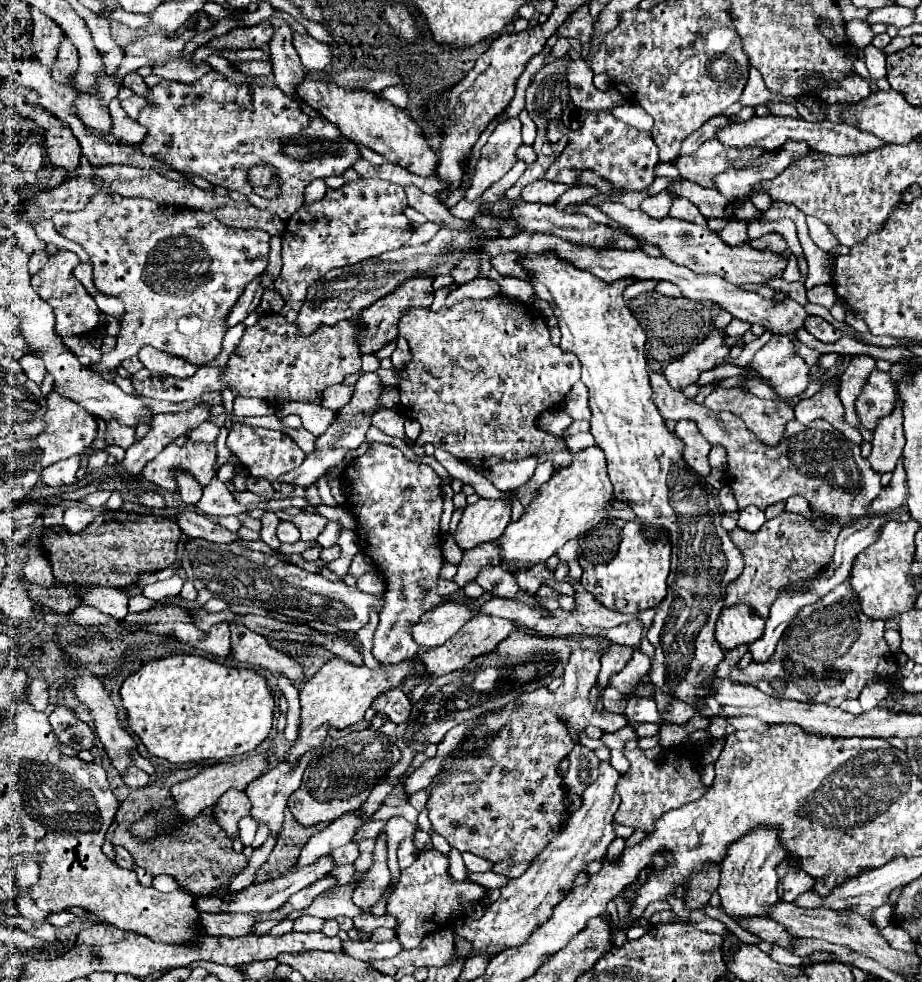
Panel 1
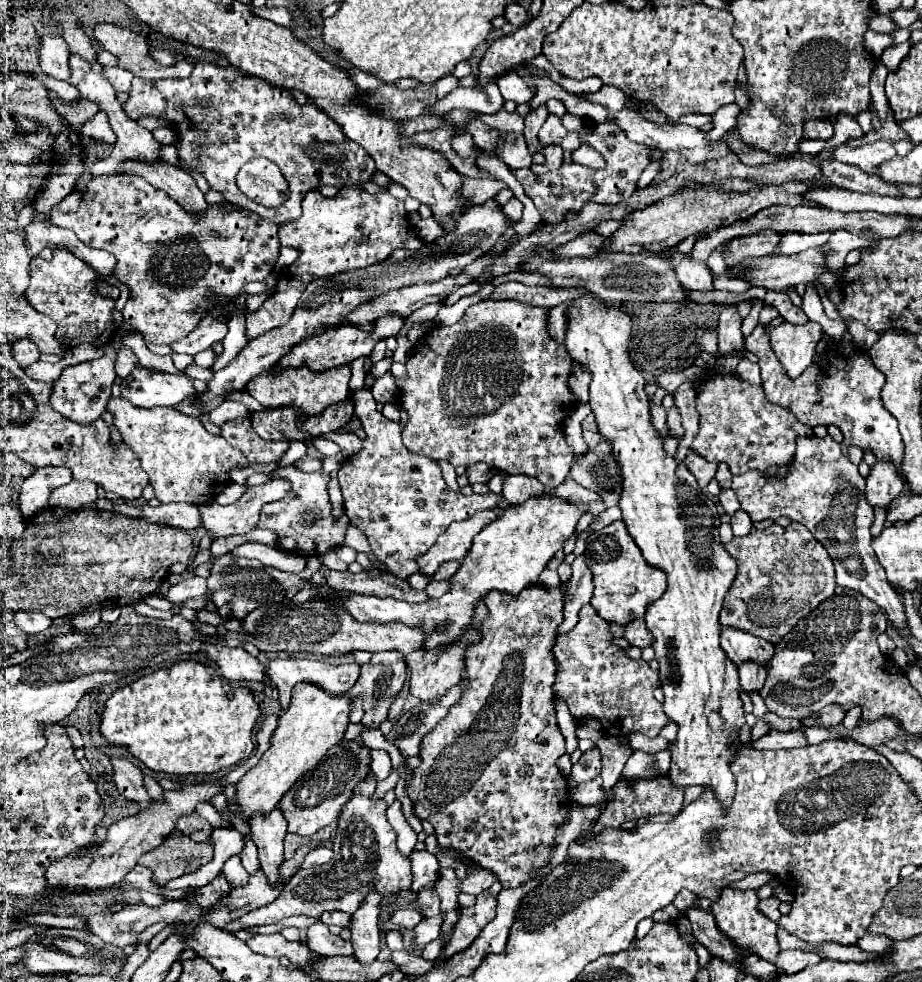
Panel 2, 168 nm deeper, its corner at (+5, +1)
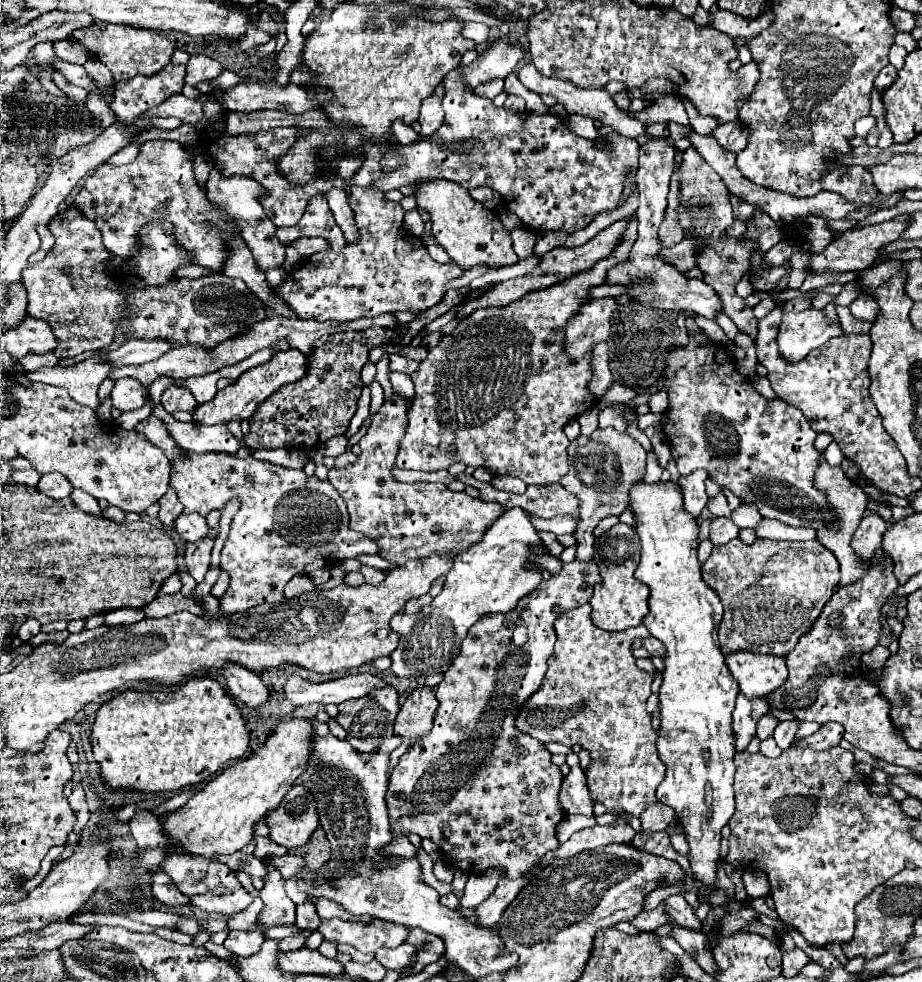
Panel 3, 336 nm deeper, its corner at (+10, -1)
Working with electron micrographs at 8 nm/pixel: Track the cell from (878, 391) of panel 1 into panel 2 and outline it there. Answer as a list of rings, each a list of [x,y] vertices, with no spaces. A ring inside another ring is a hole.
[[[757,325],[749,337],[745,337],[745,347],[759,357],[761,379],[765,395],[771,403],[789,407],[809,427],[817,425],[837,425],[845,435],[845,445],[857,445],[863,451],[873,451],[877,461],[893,461],[895,471],[905,479],[901,471],[903,441],[897,431],[897,419],[885,411],[879,391],[885,377],[875,367],[869,351],[860,349],[855,343],[833,343],[821,357],[817,357],[797,379],[791,379],[769,345],[769,335],[765,325]]]

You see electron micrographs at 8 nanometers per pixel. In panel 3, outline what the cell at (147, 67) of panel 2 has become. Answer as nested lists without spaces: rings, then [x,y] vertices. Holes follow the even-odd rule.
[[[94,21],[90,27],[76,29],[72,33],[76,41],[80,41],[102,65],[106,65],[114,77],[114,81],[132,79],[136,75],[154,75],[162,67],[168,65],[170,55],[174,51],[174,41],[158,35],[150,29],[136,29],[128,25],[108,25],[106,21]]]

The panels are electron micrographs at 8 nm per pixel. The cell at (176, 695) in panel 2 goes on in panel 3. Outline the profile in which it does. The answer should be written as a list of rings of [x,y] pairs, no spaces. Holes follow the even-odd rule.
[[[192,677],[168,693],[138,689],[118,693],[98,709],[90,735],[102,779],[112,789],[134,787],[138,791],[176,791],[188,785],[200,785],[208,777],[214,777],[228,761],[240,759],[248,751],[248,741],[250,737],[240,707],[212,677]]]

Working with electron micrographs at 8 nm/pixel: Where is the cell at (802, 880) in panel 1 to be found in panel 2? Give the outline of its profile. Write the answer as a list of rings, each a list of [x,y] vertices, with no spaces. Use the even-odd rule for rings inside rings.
[[[769,897],[769,899],[763,899],[761,903],[757,903],[757,911],[759,913],[763,913],[765,917],[769,917],[771,921],[779,921],[779,917],[781,917],[781,913],[779,913],[779,899],[775,899],[775,897]]]

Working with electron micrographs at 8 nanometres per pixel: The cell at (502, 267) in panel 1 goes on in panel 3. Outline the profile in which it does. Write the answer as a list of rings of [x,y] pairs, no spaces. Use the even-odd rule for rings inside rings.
[[[648,141],[640,147],[640,169],[636,173],[636,185],[640,191],[640,207],[636,211],[636,223],[638,223],[638,239],[634,241],[634,249],[624,261],[624,265],[616,265],[616,269],[608,271],[606,285],[620,285],[626,289],[626,295],[630,295],[636,303],[644,307],[654,309],[672,309],[672,311],[694,311],[696,315],[704,315],[708,319],[714,319],[714,313],[722,309],[720,297],[716,291],[706,285],[702,279],[688,279],[684,273],[680,273],[672,263],[658,257],[662,251],[662,241],[658,237],[658,227],[664,219],[668,201],[668,185],[674,165],[674,145],[668,141]]]

